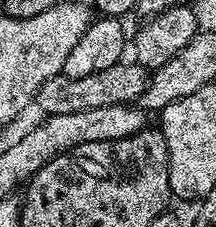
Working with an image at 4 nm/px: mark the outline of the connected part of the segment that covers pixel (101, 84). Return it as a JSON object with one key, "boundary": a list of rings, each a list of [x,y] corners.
{"boundary":[[[134,60],[117,62],[112,64],[112,68],[100,68],[100,72],[92,72],[89,76],[68,76],[61,73],[40,84],[36,106],[46,116],[69,116],[72,112],[88,112],[91,108],[108,108],[112,104],[129,106],[142,95],[147,81],[146,67],[139,66]]]}

